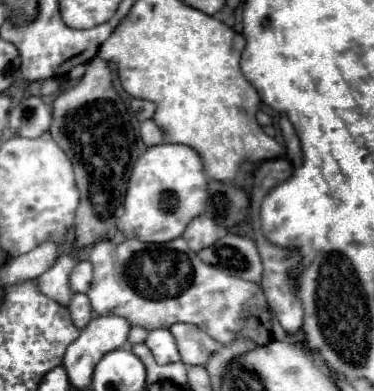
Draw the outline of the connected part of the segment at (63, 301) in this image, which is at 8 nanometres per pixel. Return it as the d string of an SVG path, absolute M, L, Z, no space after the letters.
M65 253L57 259L57 263L45 271L39 279L37 279L37 287L41 293L45 293L47 297L51 297L53 301L57 301L63 307L69 307L73 291L69 287L69 273L73 271L73 267L77 265L77 257L75 253Z

